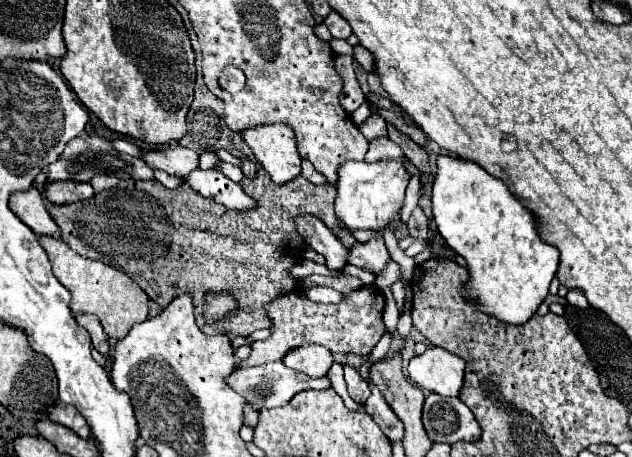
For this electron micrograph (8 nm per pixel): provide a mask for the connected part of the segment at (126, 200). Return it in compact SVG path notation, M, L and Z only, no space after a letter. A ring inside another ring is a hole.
M258 168L254 180L244 178L240 182L242 190L256 198L258 206L248 212L228 212L224 206L214 204L200 196L188 182L182 182L178 188L168 190L156 180L120 180L114 188L94 194L90 200L74 202L74 204L54 204L52 218L62 230L62 240L80 256L106 262L122 272L126 272L162 310L180 294L190 294L194 306L204 308L204 294L208 290L226 290L238 302L240 310L236 316L226 320L224 324L206 324L198 322L204 334L226 334L230 340L236 336L250 336L260 328L270 326L270 318L266 316L264 306L288 292L296 290L296 280L288 274L288 270L300 262L304 240L298 236L294 218L298 214L312 214L322 222L328 222L328 228L338 234L342 230L338 216L334 214L334 186L322 184L316 186L306 182L306 178L298 176L296 180L278 186L272 182L270 174L264 168Z

